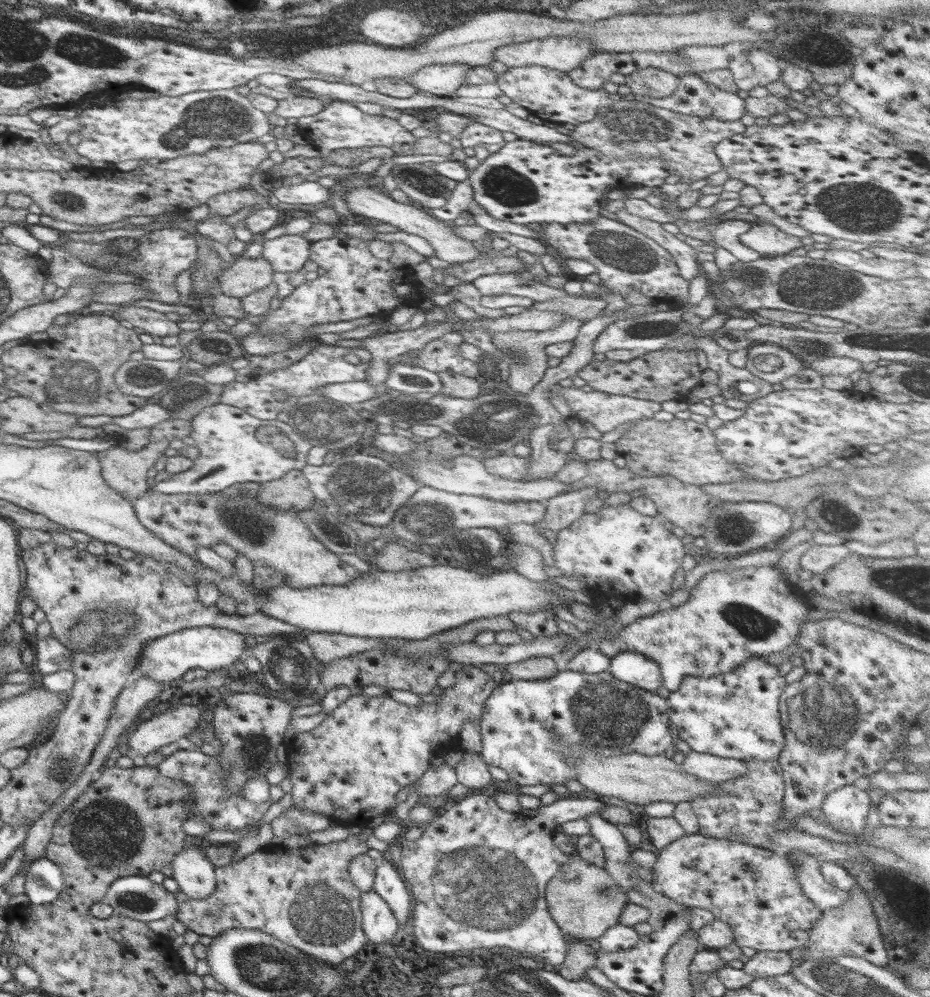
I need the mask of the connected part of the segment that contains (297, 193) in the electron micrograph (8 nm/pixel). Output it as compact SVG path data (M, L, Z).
M303 181L299 184L286 184L270 191L283 204L319 204L328 199L328 189L317 181Z

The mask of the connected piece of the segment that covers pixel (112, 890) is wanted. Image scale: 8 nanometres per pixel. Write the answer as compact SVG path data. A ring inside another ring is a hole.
M144 876L116 878L101 901L111 906L113 914L142 923L173 916L177 910L175 895Z

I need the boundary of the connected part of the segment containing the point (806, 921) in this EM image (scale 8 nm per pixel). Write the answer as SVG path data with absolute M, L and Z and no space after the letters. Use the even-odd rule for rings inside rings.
M695 833L692 835L683 835L667 846L660 849L659 854L656 855L655 863L652 869L652 887L663 896L671 898L673 902L685 906L686 908L702 908L708 910L715 916L715 919L725 922L728 924L733 933L733 943L737 945L742 951L746 952L757 952L757 951L767 951L767 952L793 952L793 950L801 950L807 944L809 944L809 934L811 928L814 928L815 922L821 917L822 911L803 894L801 886L799 886L799 880L795 876L796 869L792 866L792 863L780 852L769 849L756 848L755 846L743 844L737 841L731 841L730 839L718 839L711 837L704 837Z

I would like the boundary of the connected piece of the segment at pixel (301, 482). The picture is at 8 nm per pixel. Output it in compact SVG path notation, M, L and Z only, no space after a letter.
M300 469L290 470L277 480L261 483L255 497L259 504L293 512L310 508L314 502L314 496Z

